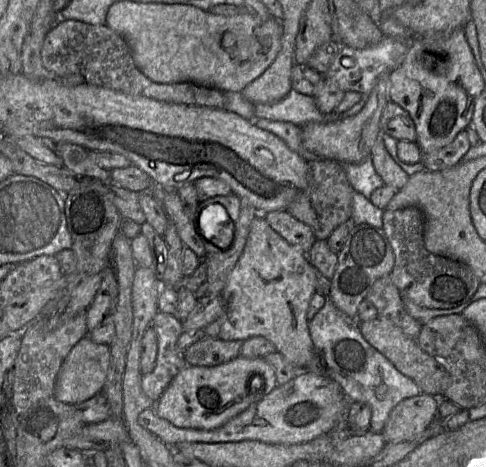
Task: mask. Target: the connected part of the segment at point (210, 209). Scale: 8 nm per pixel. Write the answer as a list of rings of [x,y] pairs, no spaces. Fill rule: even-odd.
[[[215,203],[201,209],[196,213],[195,222],[196,230],[202,240],[206,239],[221,250],[231,247],[234,240],[235,223],[223,205]]]

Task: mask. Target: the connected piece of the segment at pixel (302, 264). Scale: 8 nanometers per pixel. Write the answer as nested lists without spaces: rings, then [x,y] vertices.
[[[258,214],[250,225],[250,232],[242,255],[229,274],[221,293],[222,312],[219,317],[221,327],[219,339],[245,341],[253,336],[263,336],[270,340],[276,351],[283,355],[300,371],[318,355],[309,334],[307,311],[311,298],[316,293],[315,268],[310,264],[308,255],[299,247],[289,244],[266,221],[264,214]]]

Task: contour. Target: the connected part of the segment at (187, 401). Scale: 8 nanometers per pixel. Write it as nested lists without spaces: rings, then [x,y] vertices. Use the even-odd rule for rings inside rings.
[[[236,358],[216,366],[187,365],[154,404],[156,414],[179,428],[215,429],[270,394],[277,386],[273,368],[263,359]]]

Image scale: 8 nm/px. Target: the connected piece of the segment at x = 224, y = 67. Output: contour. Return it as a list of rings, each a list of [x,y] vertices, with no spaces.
[[[118,1],[107,12],[106,25],[126,40],[137,68],[157,83],[194,82],[221,91],[241,92],[269,67],[281,48],[280,20],[261,20],[244,10],[227,16],[185,4]]]

